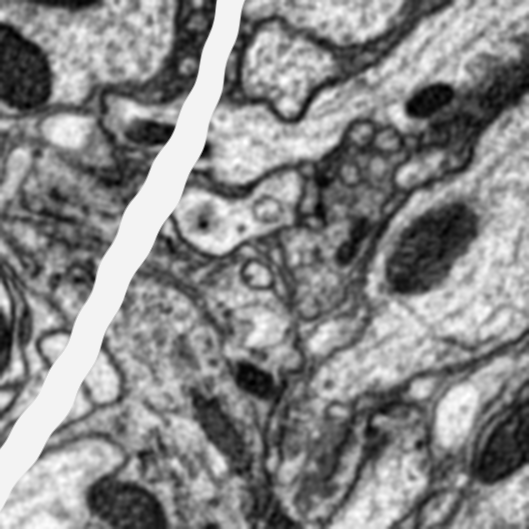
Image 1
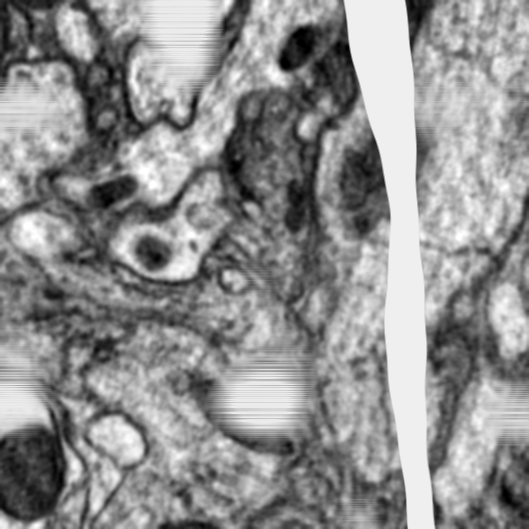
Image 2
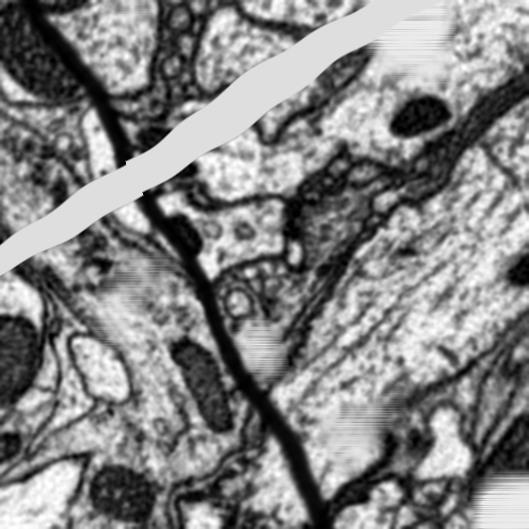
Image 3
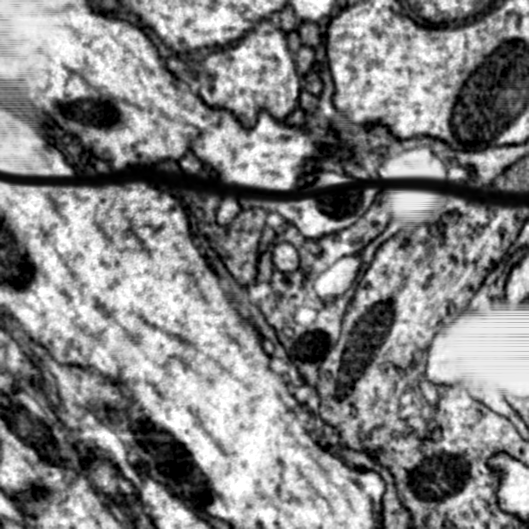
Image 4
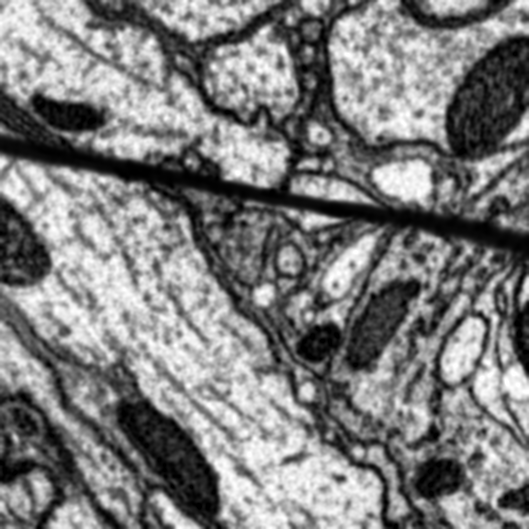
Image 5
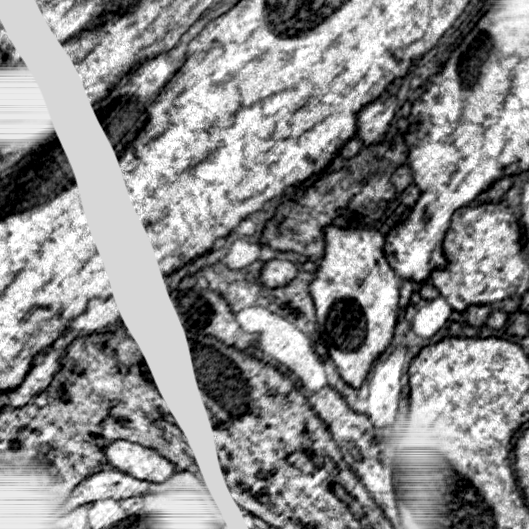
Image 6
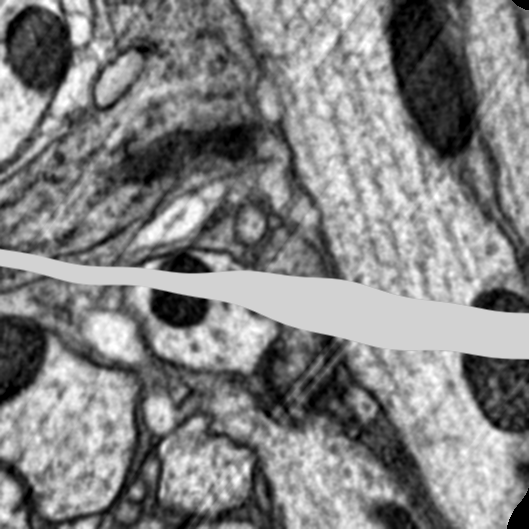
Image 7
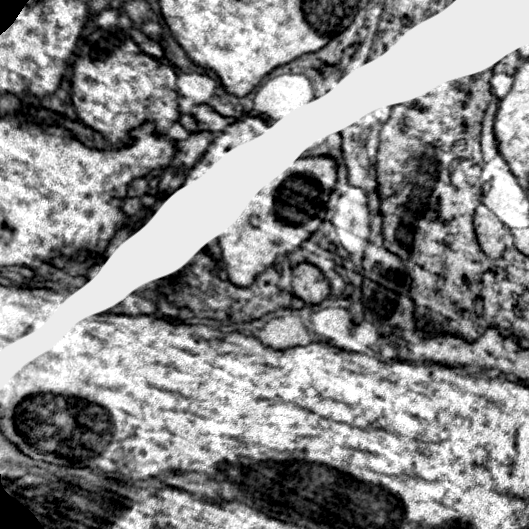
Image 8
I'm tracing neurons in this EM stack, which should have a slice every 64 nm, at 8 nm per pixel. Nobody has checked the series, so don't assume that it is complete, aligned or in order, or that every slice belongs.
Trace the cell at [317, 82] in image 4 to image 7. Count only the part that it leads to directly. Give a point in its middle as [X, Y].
[148, 472]

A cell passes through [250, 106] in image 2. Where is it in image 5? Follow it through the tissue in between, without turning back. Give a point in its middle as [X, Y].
[192, 163]

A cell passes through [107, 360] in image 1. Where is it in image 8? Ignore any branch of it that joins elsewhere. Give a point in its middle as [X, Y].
[490, 230]

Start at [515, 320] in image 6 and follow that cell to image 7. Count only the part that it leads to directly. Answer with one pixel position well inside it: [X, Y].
[128, 512]

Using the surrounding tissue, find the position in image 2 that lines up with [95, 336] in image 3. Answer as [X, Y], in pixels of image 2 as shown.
[100, 413]

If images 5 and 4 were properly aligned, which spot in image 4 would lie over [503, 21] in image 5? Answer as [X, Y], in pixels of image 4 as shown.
[498, 25]

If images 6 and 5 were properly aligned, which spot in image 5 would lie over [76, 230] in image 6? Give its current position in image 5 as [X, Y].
[231, 421]

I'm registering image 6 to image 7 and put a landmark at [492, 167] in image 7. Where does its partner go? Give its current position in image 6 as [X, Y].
[141, 66]

